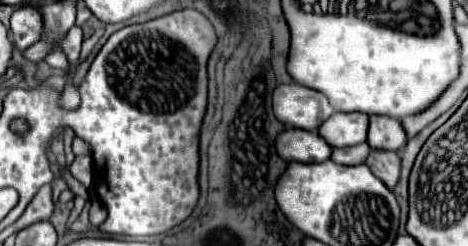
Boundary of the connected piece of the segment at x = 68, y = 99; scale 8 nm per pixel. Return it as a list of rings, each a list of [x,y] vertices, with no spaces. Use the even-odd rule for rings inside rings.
[[[67,83],[67,85],[65,85],[65,89],[63,89],[61,105],[63,105],[63,107],[69,107],[69,109],[73,109],[73,107],[77,107],[77,103],[79,103],[79,95],[77,95],[77,89],[75,89],[75,85]]]

